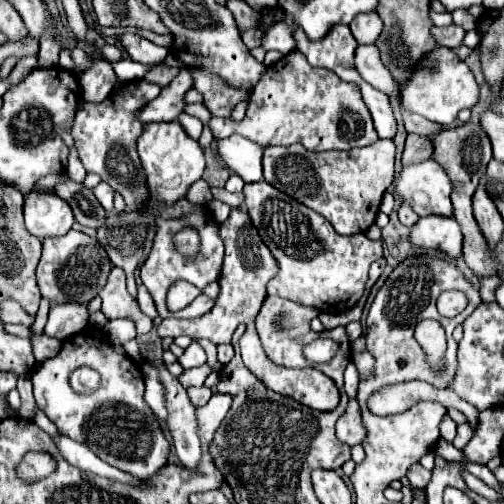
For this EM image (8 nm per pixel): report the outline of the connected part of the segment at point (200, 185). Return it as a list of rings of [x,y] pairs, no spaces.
[[[197,180],[189,192],[187,192],[187,200],[193,202],[193,204],[201,204],[201,206],[207,206],[207,202],[211,202],[211,192],[209,192],[209,184],[205,180]]]

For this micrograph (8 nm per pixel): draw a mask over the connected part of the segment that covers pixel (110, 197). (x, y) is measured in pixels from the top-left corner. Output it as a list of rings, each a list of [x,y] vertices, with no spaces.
[[[99,182],[97,188],[93,190],[93,194],[97,196],[97,200],[101,202],[101,206],[107,211],[111,211],[114,204],[115,191],[111,190],[105,182]]]

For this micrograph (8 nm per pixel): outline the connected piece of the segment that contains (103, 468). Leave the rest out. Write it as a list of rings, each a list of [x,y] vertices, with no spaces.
[[[63,434],[51,436],[51,438],[53,438],[53,442],[57,444],[59,454],[61,454],[71,466],[75,466],[75,468],[79,468],[79,470],[85,470],[85,472],[93,472],[93,474],[97,474],[97,476],[105,476],[105,478],[109,478],[109,480],[117,480],[117,482],[121,482],[121,484],[131,484],[131,486],[141,484],[137,478],[129,476],[127,472],[117,470],[117,468],[105,464],[105,462],[103,462],[99,456],[95,456],[85,444],[79,444],[79,442],[75,442],[75,440],[71,440],[71,438],[63,436]]]

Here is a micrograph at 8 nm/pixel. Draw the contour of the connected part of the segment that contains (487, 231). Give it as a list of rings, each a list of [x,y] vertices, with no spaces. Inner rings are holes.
[[[485,182],[479,184],[473,194],[473,212],[475,212],[475,220],[481,232],[485,234],[487,242],[495,246],[503,236],[503,218],[499,210],[495,208],[493,200],[489,198],[489,194],[485,192]]]

